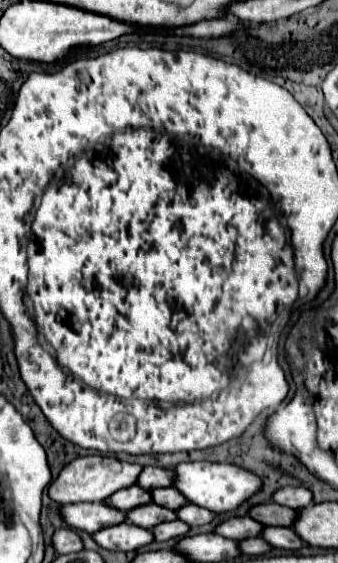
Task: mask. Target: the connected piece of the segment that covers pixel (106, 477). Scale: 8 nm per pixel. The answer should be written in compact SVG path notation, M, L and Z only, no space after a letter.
M93 455L93 457L77 457L75 461L71 461L61 475L57 477L57 481L51 483L49 487L49 497L61 505L67 503L93 503L93 501L105 501L109 495L113 495L119 489L127 489L131 485L137 483L137 477L141 473L141 465L135 463L127 463L127 461L119 461L115 457L103 457L103 455Z

